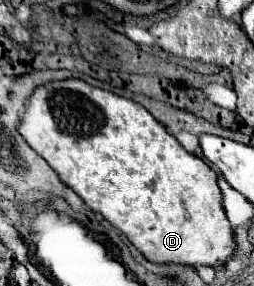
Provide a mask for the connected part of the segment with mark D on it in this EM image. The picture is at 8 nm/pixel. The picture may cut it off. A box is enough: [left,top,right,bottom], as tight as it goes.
[17,79,235,267]

